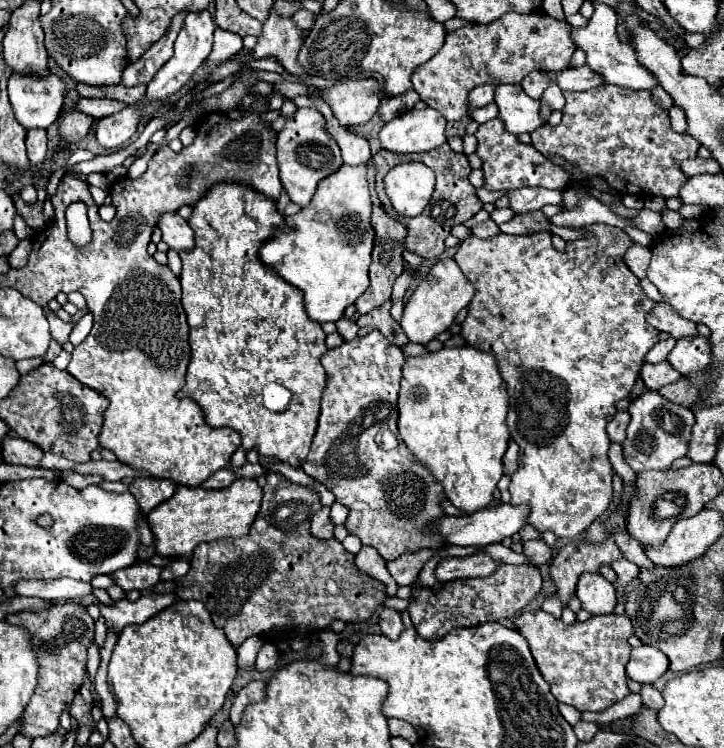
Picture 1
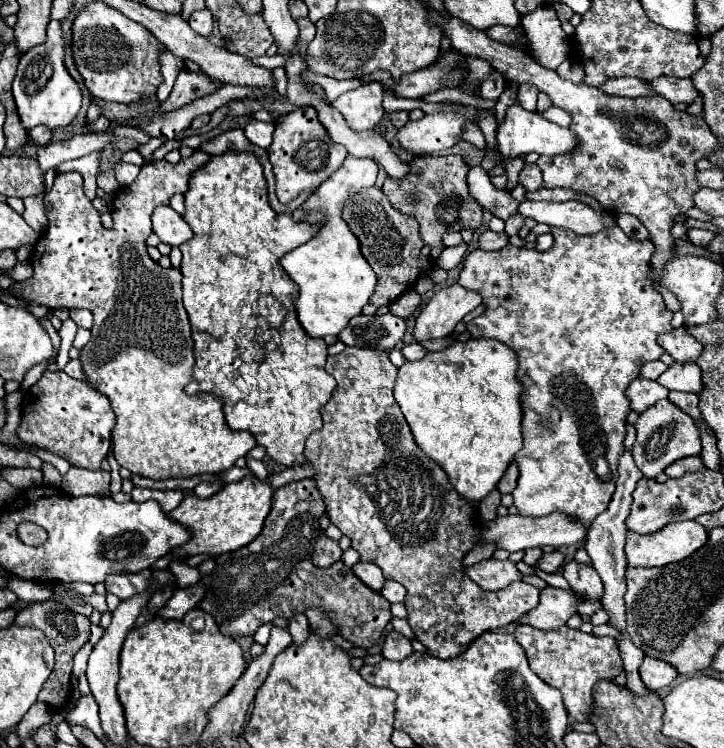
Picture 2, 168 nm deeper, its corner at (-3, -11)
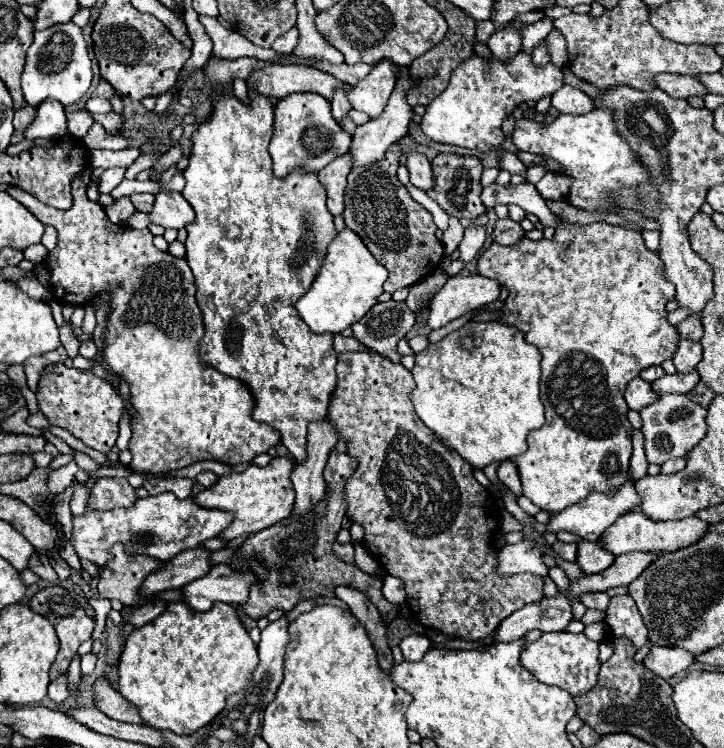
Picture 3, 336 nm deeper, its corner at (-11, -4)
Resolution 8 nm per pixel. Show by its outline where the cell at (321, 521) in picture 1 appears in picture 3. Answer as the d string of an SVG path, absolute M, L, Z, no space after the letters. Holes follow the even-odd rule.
M333 544L333 552L335 556L339 556L341 560L345 560L347 564L353 564L353 544Z

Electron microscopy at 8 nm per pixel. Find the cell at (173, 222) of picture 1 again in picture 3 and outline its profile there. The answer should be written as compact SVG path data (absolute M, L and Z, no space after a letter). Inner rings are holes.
M161 192L155 196L155 204L149 214L135 212L127 220L127 224L131 224L131 228L145 228L151 224L159 224L163 228L181 230L193 220L195 212L179 192Z

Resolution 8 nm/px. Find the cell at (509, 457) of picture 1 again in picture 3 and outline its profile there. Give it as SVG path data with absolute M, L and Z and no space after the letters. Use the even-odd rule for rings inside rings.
M511 460L501 462L497 476L509 490L513 490L517 496L521 496L521 480L519 480L519 470L517 470L515 462L511 462Z

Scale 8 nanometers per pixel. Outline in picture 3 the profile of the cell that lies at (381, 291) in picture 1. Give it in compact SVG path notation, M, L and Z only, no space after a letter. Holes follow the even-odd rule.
M393 144L381 162L351 172L347 176L343 210L347 228L355 230L375 260L389 270L389 278L383 288L391 294L429 276L433 270L437 270L445 256L443 244L435 238L437 226L433 216L421 204L417 204L409 196L407 188L397 180L399 156L401 148Z

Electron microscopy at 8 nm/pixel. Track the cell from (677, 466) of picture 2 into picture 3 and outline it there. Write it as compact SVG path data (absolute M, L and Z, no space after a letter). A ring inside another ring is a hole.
M671 458L661 466L661 472L663 474L673 474L673 472L683 470L685 466L687 466L687 458Z

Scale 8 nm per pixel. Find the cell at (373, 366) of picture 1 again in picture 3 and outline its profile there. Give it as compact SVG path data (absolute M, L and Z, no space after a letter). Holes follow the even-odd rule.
M343 352L337 354L337 388L331 396L329 408L327 408L327 416L331 420L331 426L337 430L339 438L347 442L347 454L357 460L357 470L347 478L345 484L345 496L347 496L347 516L351 522L361 524L365 528L365 538L363 544L369 548L369 552L375 556L375 560L383 566L383 570L391 576L397 576L403 580L405 584L405 592L407 592L407 604L411 608L411 614L417 616L415 620L419 624L423 624L425 628L433 628L437 632L443 632L447 636L459 638L459 640L469 640L469 642L479 642L485 640L487 636L493 634L493 630L499 628L499 624L515 610L523 608L525 604L531 602L539 602L543 598L543 578L541 576L533 576L533 574L515 574L511 578L503 578L499 574L495 574L495 548L491 552L491 540L495 538L495 508L493 508L493 500L491 494L475 480L473 476L473 468L467 464L467 460L463 460L455 450L447 448L443 442L437 440L437 436L419 420L419 416L413 410L413 404L409 400L409 392L415 388L413 376L411 372L403 366L403 364L395 364L391 360L387 360L385 356L377 354L377 352Z

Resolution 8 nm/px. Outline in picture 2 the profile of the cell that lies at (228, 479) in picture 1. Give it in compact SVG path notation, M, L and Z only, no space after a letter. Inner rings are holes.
M203 481L203 483L199 483L193 491L195 491L195 495L197 497L211 497L211 495L215 495L217 491L221 489L221 483L207 483L207 481Z

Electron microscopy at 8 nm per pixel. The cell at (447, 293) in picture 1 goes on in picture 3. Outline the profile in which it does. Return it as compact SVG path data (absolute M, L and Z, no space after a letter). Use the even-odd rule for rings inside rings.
M479 274L453 276L431 300L427 324L437 330L475 308L495 302L499 298L499 290L501 288L495 280L489 280Z

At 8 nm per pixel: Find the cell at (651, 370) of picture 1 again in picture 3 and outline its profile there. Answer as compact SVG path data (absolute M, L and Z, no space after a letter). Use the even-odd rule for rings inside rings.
M635 378L627 384L627 390L625 390L625 402L631 410L641 410L649 404L653 404L655 400L659 398L659 394L653 390L651 382L643 380L643 378Z

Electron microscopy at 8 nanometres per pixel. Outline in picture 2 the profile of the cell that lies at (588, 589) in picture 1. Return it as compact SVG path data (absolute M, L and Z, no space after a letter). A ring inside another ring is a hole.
M569 561L561 575L567 579L573 591L577 591L581 597L589 601L601 601L603 595L603 581L599 573L591 565L581 565L577 561Z

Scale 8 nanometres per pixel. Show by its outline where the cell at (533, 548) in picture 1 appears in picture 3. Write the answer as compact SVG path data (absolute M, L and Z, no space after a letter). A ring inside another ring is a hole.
M557 540L551 548L553 548L557 558L567 560L567 562L575 562L575 556L577 556L577 546L575 544L563 544L563 542Z

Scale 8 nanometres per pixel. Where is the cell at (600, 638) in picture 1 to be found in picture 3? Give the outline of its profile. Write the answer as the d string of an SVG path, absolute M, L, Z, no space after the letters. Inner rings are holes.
M571 632L543 634L539 640L525 646L525 650L521 652L521 664L537 680L565 688L573 696L581 696L583 692L591 690L591 686L597 684L597 672L601 666L599 642L589 640L583 632L581 634L571 634Z

